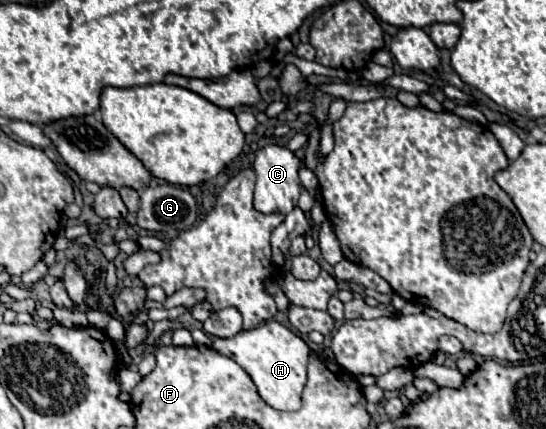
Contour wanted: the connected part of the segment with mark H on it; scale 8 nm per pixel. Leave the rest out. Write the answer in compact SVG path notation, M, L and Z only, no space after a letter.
M269 321L251 331L241 331L235 337L215 337L211 347L217 353L239 363L239 367L245 369L245 373L255 383L259 397L273 409L297 411L301 407L301 393L307 379L307 357L311 349L299 335L295 335L277 321Z

